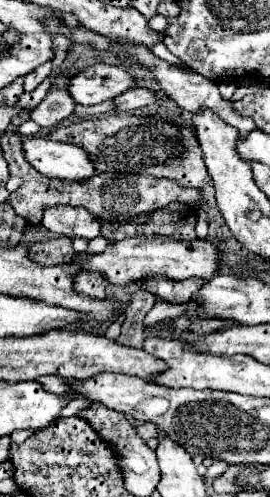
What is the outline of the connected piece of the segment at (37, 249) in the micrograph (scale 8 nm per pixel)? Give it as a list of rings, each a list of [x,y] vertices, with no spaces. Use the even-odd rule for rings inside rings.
[[[50,238],[50,240],[42,240],[42,242],[34,242],[28,248],[28,256],[32,262],[42,264],[42,266],[54,266],[54,264],[66,264],[70,262],[74,256],[70,256],[74,252],[72,248],[72,238]]]

